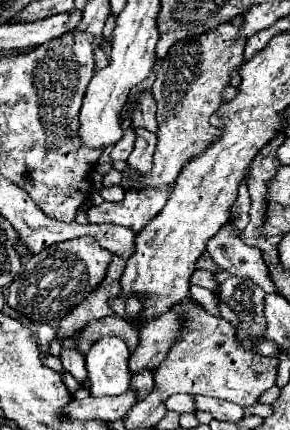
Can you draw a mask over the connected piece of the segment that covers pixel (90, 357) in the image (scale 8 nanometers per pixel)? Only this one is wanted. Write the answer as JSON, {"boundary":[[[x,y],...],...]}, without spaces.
{"boundary":[[[115,336],[101,338],[91,346],[89,354],[85,354],[91,396],[115,396],[129,390],[133,376],[129,372],[129,356],[129,348]]]}

